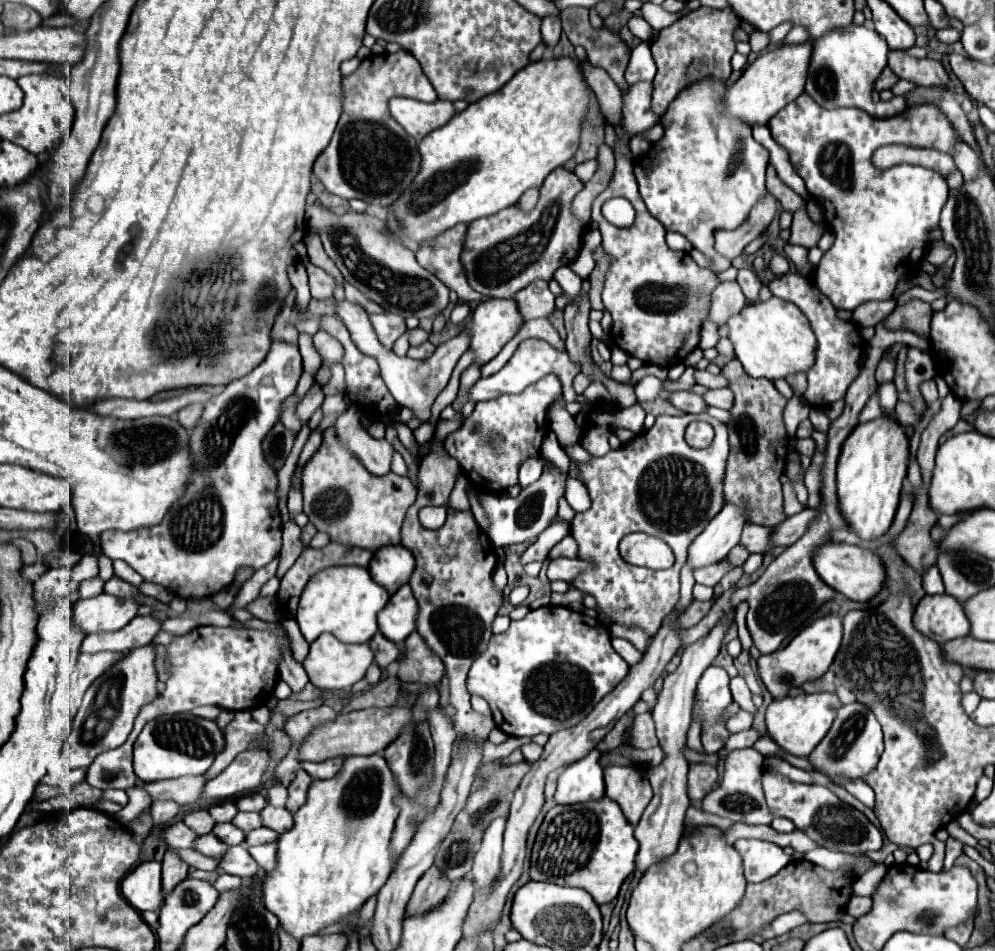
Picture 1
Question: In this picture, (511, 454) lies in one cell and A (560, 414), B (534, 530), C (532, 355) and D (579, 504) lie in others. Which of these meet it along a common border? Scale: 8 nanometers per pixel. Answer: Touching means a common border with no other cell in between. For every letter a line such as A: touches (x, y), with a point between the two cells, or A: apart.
A: touches (548, 418)
B: touches (493, 493)
C: touches (526, 388)
D: apart

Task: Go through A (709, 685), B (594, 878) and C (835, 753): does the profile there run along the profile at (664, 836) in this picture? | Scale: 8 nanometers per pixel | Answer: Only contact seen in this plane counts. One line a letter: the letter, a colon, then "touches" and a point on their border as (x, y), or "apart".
A: touches (696, 688)
B: touches (638, 845)
C: apart

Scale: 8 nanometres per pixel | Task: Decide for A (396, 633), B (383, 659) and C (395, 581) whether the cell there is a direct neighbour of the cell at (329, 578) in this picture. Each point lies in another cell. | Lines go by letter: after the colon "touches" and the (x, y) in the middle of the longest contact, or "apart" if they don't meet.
A: touches (380, 611)
B: touches (372, 636)
C: touches (377, 583)

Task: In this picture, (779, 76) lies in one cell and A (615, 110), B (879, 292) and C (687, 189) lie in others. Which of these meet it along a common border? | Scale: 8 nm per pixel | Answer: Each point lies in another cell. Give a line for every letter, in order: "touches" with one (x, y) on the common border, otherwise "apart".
A: apart
B: touches (783, 107)
C: touches (730, 113)

